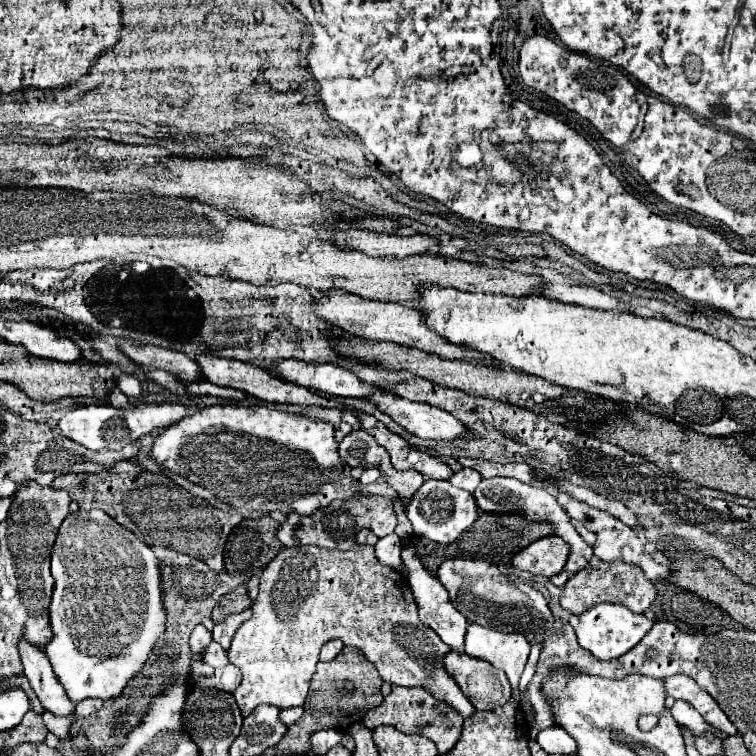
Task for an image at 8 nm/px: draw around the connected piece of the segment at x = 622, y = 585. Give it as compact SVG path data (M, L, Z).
M594 556L584 570L576 572L566 582L566 586L562 588L562 594L560 594L560 604L562 604L562 608L566 608L572 614L582 614L588 608L592 608L596 604L602 604L602 602L622 604L628 610L632 610L634 614L642 614L652 606L654 598L656 598L656 588L650 580L646 580L640 566L626 564L622 560L604 562L604 560Z

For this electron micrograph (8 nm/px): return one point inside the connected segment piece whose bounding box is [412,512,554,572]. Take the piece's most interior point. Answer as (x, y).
(494, 537)

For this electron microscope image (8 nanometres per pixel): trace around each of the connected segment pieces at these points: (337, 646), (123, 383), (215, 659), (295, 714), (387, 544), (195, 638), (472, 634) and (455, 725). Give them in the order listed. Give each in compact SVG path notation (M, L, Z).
M330 640L322 646L322 652L320 652L320 660L332 660L338 656L338 652L342 650L342 642L340 640Z
M118 374L116 376L116 386L126 394L126 396L134 396L134 398L140 398L140 382L136 376L132 374Z
M212 642L212 644L206 648L206 652L202 652L202 662L210 664L212 668L222 668L222 666L230 664L230 660L228 660L228 656L226 656L226 650L222 650L216 642Z
M298 706L298 708L284 708L282 712L280 712L280 720L286 724L286 726L292 726L300 716L302 716L302 708Z
M396 536L380 538L374 546L380 564L386 564L388 568L394 568L396 572L402 572L402 560L400 560L400 544Z
M198 624L198 626L194 628L192 636L190 636L190 648L192 648L194 656L198 658L200 652L202 652L210 642L212 642L212 634L210 634L202 624Z
M470 624L464 652L478 660L490 662L498 670L504 670L512 688L516 690L530 654L530 642L518 632L504 634L492 628Z
M394 684L392 692L384 698L384 702L378 708L372 708L370 712L366 712L362 722L370 730L374 730L380 724L390 724L390 726L398 728L404 734L426 736L426 738L430 738L436 744L440 754L446 754L460 740L464 718L454 708L450 708L448 704L444 704L444 702L436 700L434 696L430 696L424 688L404 688L404 686L396 686Z

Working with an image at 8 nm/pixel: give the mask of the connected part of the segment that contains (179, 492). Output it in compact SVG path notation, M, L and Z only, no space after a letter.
M118 462L110 472L98 472L98 474L64 474L58 476L52 482L54 488L70 492L70 500L78 502L82 510L92 510L100 508L104 510L110 518L114 518L118 524L134 532L140 540L146 544L154 546L164 546L170 550L178 550L184 554L190 554L202 562L206 562L214 572L224 572L224 546L226 546L226 536L244 520L244 514L240 510L220 510L212 506L208 500L194 496L186 490L186 478L176 476L172 478L170 474L148 474L140 466L134 466L132 462Z

